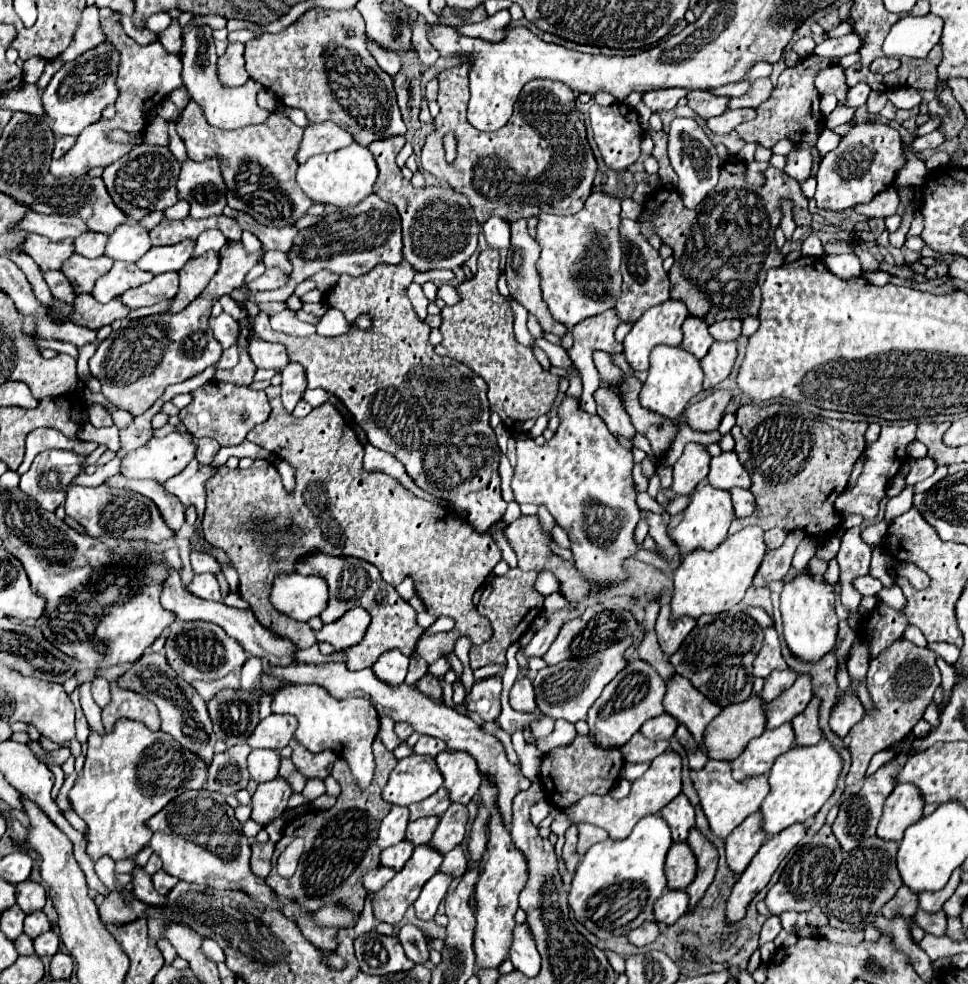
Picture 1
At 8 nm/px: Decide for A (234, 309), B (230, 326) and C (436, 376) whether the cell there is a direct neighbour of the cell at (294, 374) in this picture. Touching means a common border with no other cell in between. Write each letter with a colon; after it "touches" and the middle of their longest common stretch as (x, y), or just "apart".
A: apart
B: apart
C: touches (303, 369)

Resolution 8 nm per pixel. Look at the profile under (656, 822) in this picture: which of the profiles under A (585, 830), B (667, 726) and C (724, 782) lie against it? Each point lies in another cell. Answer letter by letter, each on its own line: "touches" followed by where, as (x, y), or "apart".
A: touches (593, 845)
B: apart
C: apart

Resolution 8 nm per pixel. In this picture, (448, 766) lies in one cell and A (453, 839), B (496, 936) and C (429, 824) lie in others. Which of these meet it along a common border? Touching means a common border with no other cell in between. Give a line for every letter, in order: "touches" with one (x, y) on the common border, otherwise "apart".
A: touches (459, 803)
B: touches (479, 787)
C: apart

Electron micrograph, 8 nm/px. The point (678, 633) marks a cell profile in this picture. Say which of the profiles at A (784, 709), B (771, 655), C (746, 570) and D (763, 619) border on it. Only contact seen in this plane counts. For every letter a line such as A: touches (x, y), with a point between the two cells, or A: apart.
A: apart
B: apart
C: touches (680, 617)
D: apart

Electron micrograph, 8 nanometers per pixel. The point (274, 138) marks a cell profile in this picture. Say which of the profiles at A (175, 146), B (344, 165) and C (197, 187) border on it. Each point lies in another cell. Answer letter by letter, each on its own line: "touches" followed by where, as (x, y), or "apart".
A: touches (181, 140)
B: touches (300, 187)
C: touches (220, 172)

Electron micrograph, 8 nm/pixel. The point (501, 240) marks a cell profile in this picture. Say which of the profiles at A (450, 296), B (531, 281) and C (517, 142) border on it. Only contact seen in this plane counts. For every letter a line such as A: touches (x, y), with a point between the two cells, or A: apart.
A: apart
B: touches (510, 235)
C: touches (495, 216)

